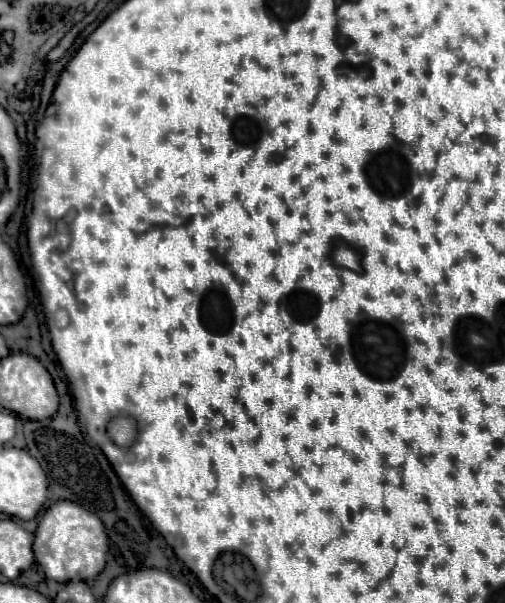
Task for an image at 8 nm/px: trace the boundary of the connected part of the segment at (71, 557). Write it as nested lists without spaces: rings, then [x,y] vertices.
[[[72,501],[54,503],[42,517],[36,539],[34,539],[34,555],[40,567],[44,569],[48,579],[58,583],[66,581],[92,581],[106,565],[108,553],[108,535],[102,527],[102,521]]]

